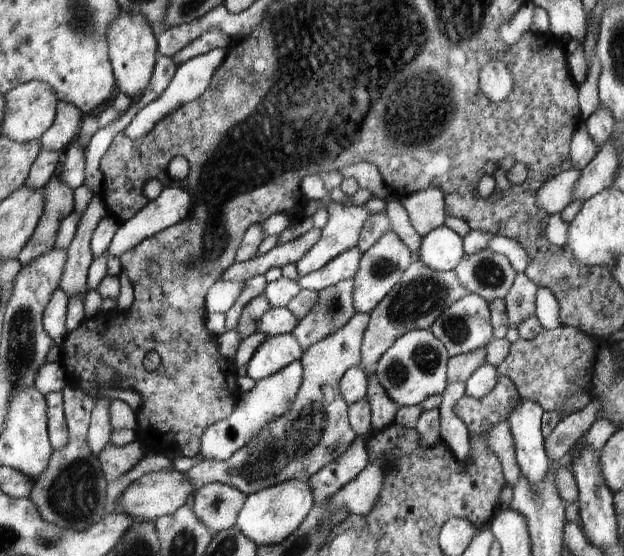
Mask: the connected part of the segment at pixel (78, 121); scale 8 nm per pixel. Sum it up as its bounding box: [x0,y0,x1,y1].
[43,101,85,152]

